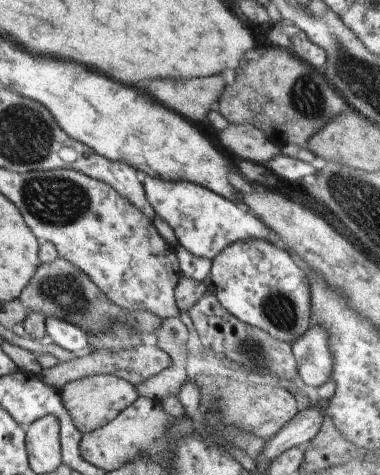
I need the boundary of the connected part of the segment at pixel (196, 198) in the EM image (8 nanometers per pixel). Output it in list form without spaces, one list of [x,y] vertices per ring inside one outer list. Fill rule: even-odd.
[[[147,174],[140,175],[140,181],[143,185],[147,202],[149,202],[151,208],[155,211],[155,214],[169,224],[178,244],[183,246],[187,252],[191,252],[193,256],[212,260],[227,244],[231,244],[231,242],[235,242],[235,240],[247,240],[251,238],[269,240],[287,251],[287,248],[284,248],[284,246],[274,238],[271,230],[269,230],[261,220],[257,220],[255,216],[251,216],[251,212],[246,208],[236,204],[234,201],[223,198],[223,196],[219,196],[219,194],[215,194],[215,192],[211,192],[211,190],[207,190],[207,188],[203,188],[203,186],[183,182],[183,180],[179,180],[179,182],[167,182],[167,180],[161,180],[161,178],[155,178],[155,176],[147,176]]]

